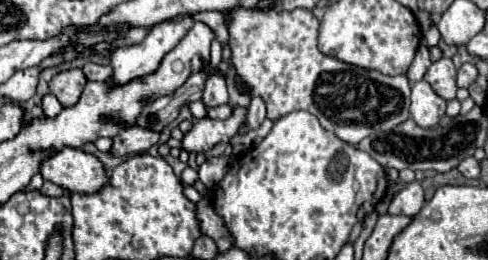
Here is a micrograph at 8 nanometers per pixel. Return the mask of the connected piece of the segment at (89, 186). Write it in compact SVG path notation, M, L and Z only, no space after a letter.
M63 148L53 154L41 164L39 172L63 190L81 194L95 194L109 182L105 166L93 154L77 148Z

